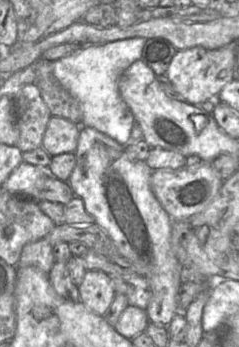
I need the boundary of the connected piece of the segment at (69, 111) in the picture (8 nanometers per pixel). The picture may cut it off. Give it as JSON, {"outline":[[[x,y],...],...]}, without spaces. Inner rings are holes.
{"outline":[[[39,58],[35,62],[36,80],[51,116],[60,117],[81,125],[82,111],[79,102],[60,84],[52,71],[52,61]]]}

